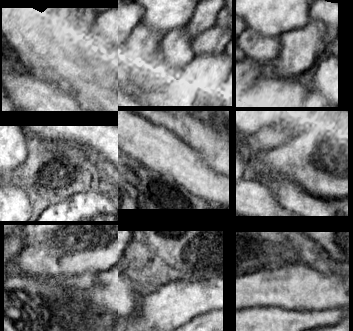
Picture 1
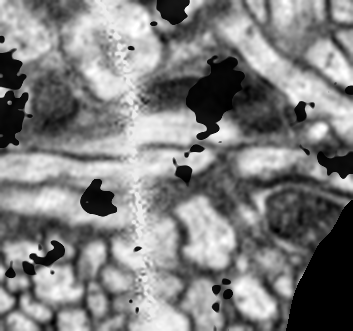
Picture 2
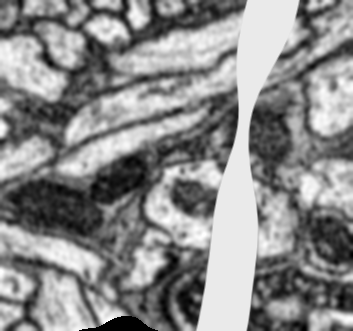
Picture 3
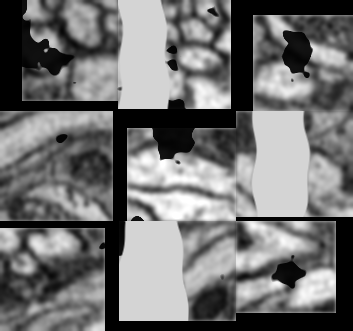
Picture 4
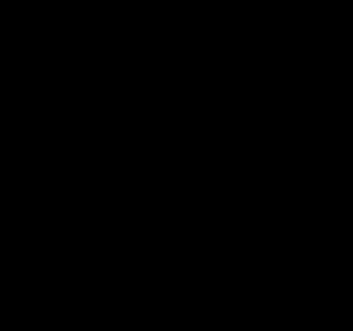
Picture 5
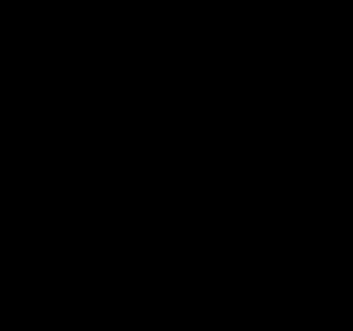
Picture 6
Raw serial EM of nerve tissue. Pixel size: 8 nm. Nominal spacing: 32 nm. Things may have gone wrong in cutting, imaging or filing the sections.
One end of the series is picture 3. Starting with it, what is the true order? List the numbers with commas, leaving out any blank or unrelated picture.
3, 2, 1, 4

